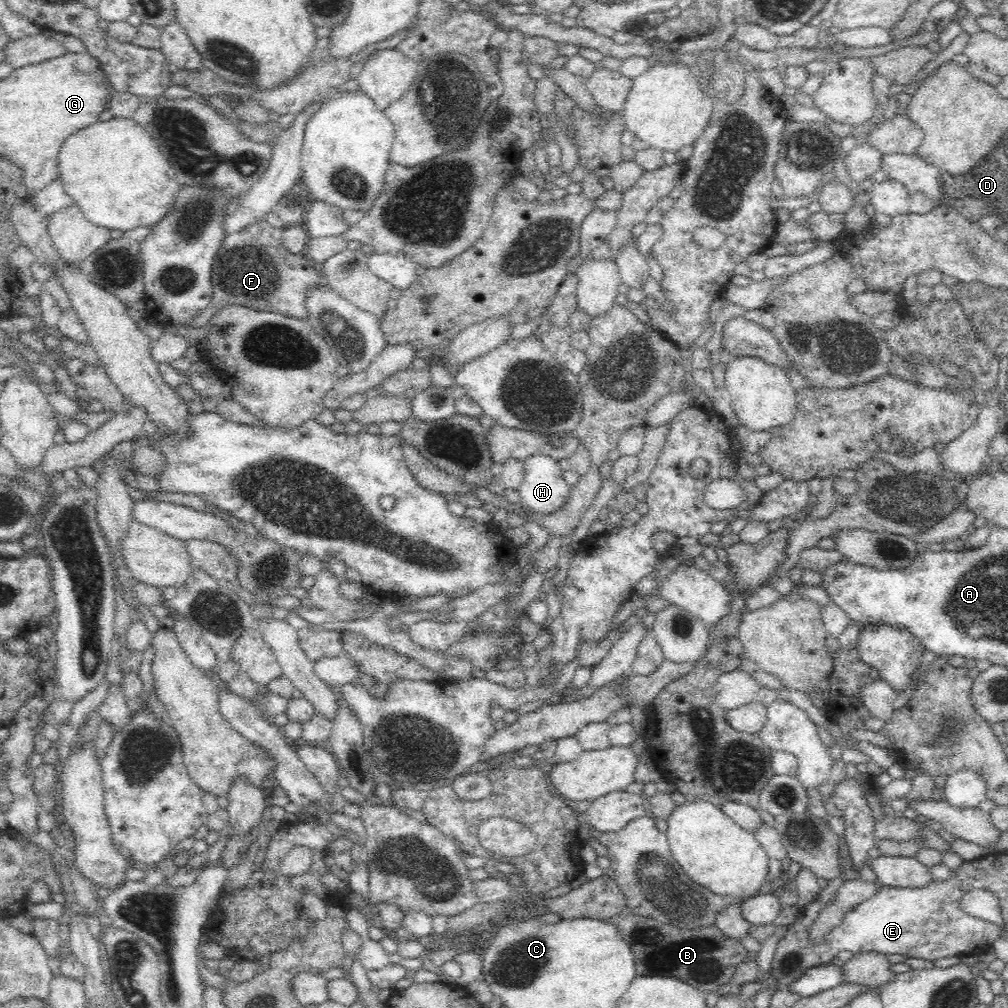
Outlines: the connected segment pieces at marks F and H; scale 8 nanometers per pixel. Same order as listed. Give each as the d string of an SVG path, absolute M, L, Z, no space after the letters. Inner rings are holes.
M264 220L264 222L258 222L258 224L243 232L226 236L226 240L224 240L224 244L222 244L221 251L218 252L212 268L212 287L214 292L211 308L204 310L191 322L194 328L204 328L205 324L212 318L212 314L215 315L221 308L230 305L244 306L258 311L277 312L278 314L298 319L307 317L306 296L314 288L326 286L326 283L322 283L321 274L319 274L310 260L304 260L300 256L292 255L282 248L283 234L283 229L273 228L267 220ZM286 258L292 260L292 268L289 268L289 265L283 265Z
M529 456L523 461L523 467L523 479L518 491L521 504L532 513L552 514L570 498L570 486L564 481L564 471L554 457Z

